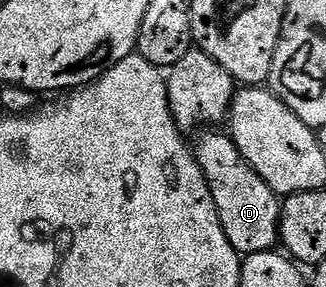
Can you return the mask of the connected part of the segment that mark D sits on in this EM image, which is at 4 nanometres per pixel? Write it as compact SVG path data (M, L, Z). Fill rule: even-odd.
M215 132L198 135L199 143L194 143L193 153L209 184L213 204L217 204L217 216L229 244L241 256L259 254L262 250L274 251L280 241L280 195L244 160L230 133L211 133Z

